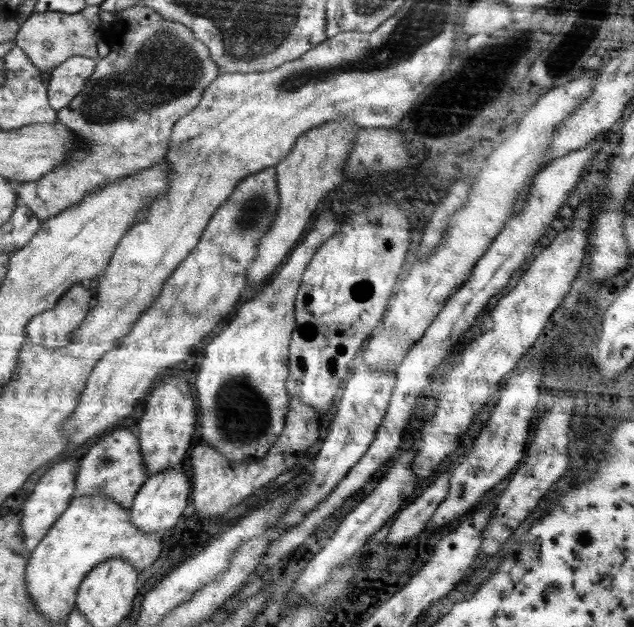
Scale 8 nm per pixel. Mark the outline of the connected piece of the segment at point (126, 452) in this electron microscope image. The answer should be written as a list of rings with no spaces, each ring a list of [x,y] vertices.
[[[135,424],[114,428],[100,437],[100,440],[90,448],[89,452],[78,460],[73,499],[90,495],[105,496],[106,499],[113,501],[122,509],[130,509],[140,487],[148,478],[148,472],[144,470],[140,440],[138,440],[136,431]]]

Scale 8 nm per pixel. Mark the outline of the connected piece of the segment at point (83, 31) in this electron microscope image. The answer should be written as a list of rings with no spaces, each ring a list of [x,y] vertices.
[[[91,6],[75,14],[53,11],[33,13],[21,24],[15,44],[41,73],[45,71],[51,74],[60,63],[74,56],[97,60],[98,40],[101,35],[108,32],[99,18],[99,10],[100,6]]]

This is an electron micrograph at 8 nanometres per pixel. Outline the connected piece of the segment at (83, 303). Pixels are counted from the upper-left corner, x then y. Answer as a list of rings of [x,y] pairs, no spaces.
[[[84,283],[74,284],[58,299],[56,306],[31,318],[25,328],[28,340],[48,350],[68,346],[72,332],[81,326],[93,301]]]

